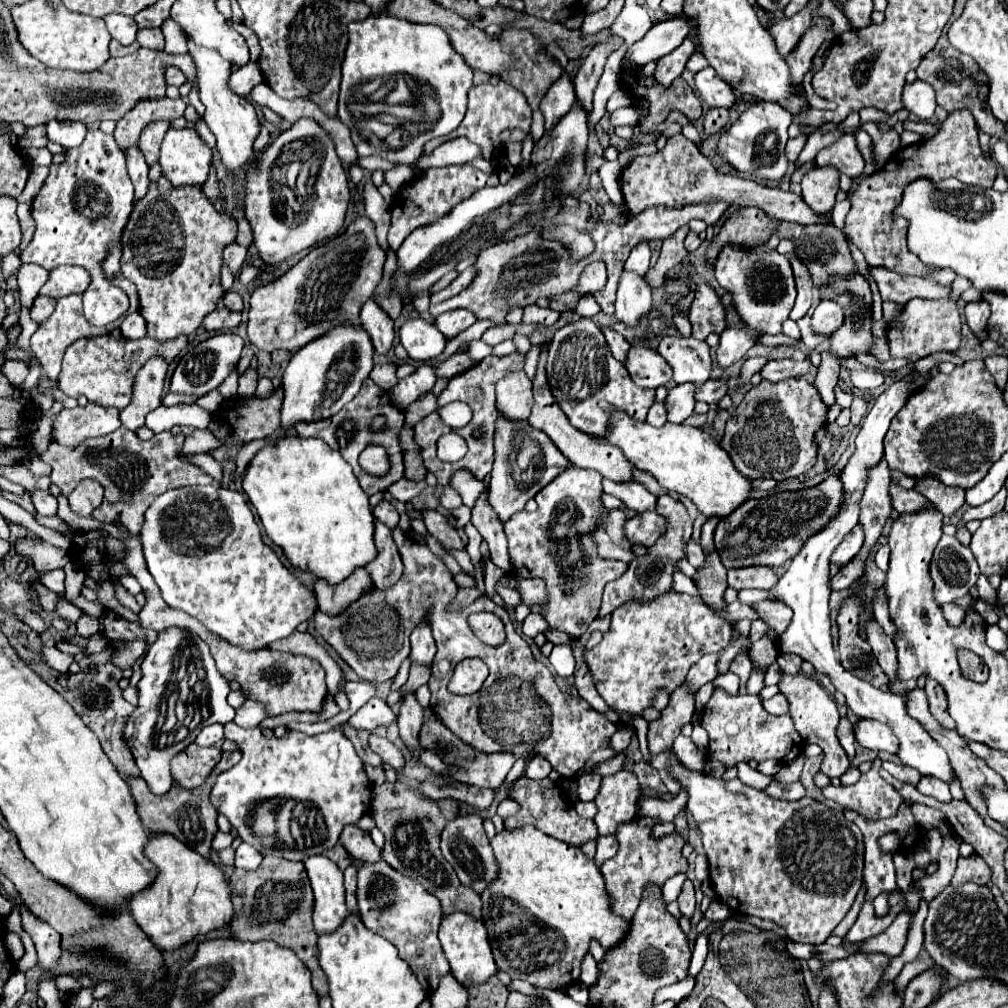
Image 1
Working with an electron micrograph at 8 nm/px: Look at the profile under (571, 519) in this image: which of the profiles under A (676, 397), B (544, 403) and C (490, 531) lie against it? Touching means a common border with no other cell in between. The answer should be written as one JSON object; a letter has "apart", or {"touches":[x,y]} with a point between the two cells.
{"A":"apart","B":{"touches":[588,468]},"C":{"touches":[507,548]}}

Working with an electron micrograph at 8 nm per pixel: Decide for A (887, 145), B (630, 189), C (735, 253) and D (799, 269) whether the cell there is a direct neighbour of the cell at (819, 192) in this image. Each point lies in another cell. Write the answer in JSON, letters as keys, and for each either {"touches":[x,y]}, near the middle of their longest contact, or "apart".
{"A":"apart","B":{"touches":[808,205]},"C":"apart","D":"apart"}

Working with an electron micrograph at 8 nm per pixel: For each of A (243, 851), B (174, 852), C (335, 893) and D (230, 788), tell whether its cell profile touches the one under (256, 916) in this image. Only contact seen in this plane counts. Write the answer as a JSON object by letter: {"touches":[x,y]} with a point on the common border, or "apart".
{"A":{"touches":[251,870]},"B":{"touches":[232,900]},"C":{"touches":[313,898]},"D":{"touches":[284,858]}}

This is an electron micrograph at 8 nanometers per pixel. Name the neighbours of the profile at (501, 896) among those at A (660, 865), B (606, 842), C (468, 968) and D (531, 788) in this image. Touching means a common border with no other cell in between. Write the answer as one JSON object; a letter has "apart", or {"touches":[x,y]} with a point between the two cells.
{"A":{"touches":[610,897]},"B":{"touches":[595,862]},"C":{"touches":[489,943]},"D":{"touches":[544,833]}}

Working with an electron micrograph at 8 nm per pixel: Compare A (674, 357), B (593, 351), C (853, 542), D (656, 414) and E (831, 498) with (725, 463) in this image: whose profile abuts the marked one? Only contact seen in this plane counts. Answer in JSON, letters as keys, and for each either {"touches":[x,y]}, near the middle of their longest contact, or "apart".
{"A":"apart","B":{"touches":[625,413]},"C":"apart","D":{"touches":[654,425]},"E":{"touches":[735,509]}}

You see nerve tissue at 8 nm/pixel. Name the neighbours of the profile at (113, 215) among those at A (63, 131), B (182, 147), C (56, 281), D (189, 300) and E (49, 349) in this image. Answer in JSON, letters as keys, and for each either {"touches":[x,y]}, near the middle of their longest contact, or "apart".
{"A":{"touches":[79,144]},"B":"apart","C":{"touches":[76,265]},"D":{"touches":[127,220]},"E":{"touches":[84,315]}}

